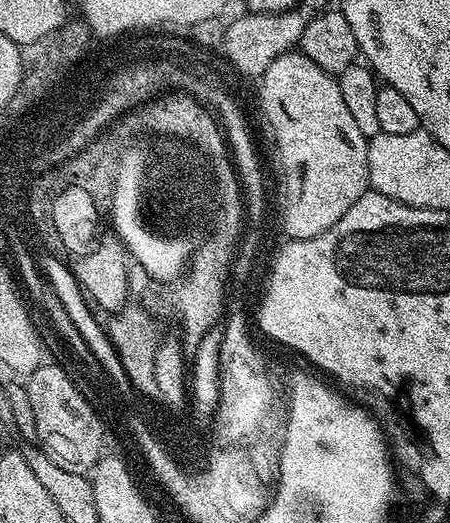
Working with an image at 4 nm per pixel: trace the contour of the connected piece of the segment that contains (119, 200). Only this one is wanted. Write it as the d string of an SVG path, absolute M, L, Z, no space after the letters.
M141 138L134 141L128 144L131 145L122 154L119 153L116 160L114 187L110 193L110 200L112 200L112 202L110 201L110 218L113 229L120 241L123 242L127 253L140 262L156 281L167 284L185 273L191 263L191 257L196 251L197 243L186 238L164 238L144 226L141 220L144 218L144 209L139 205L138 194L139 187L146 183L148 167L143 160L143 154L146 151L147 141Z

